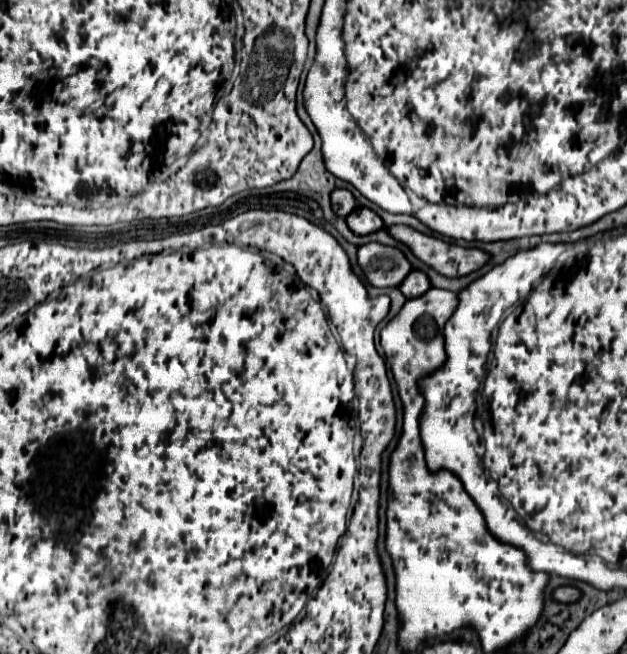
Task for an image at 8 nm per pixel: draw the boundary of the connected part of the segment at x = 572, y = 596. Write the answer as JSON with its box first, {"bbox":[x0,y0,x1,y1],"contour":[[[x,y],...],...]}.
{"bbox":[554,585,580,603],"contour":[[[566,585],[566,587],[558,587],[554,591],[554,599],[556,601],[562,601],[562,603],[572,603],[572,601],[578,601],[580,599],[580,591],[572,585]]]}

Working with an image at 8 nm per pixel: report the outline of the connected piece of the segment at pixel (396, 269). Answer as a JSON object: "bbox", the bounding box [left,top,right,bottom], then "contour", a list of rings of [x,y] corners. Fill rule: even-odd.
{"bbox":[358,243,412,287],"contour":[[[366,243],[358,249],[358,263],[374,287],[398,287],[412,271],[412,263],[398,247]]]}

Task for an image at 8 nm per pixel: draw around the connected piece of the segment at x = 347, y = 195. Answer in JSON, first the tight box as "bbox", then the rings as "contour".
{"bbox":[330,189,356,217],"contour":[[[334,189],[330,193],[330,199],[332,199],[332,211],[338,217],[348,217],[348,213],[352,213],[356,207],[356,199],[348,189]]]}

